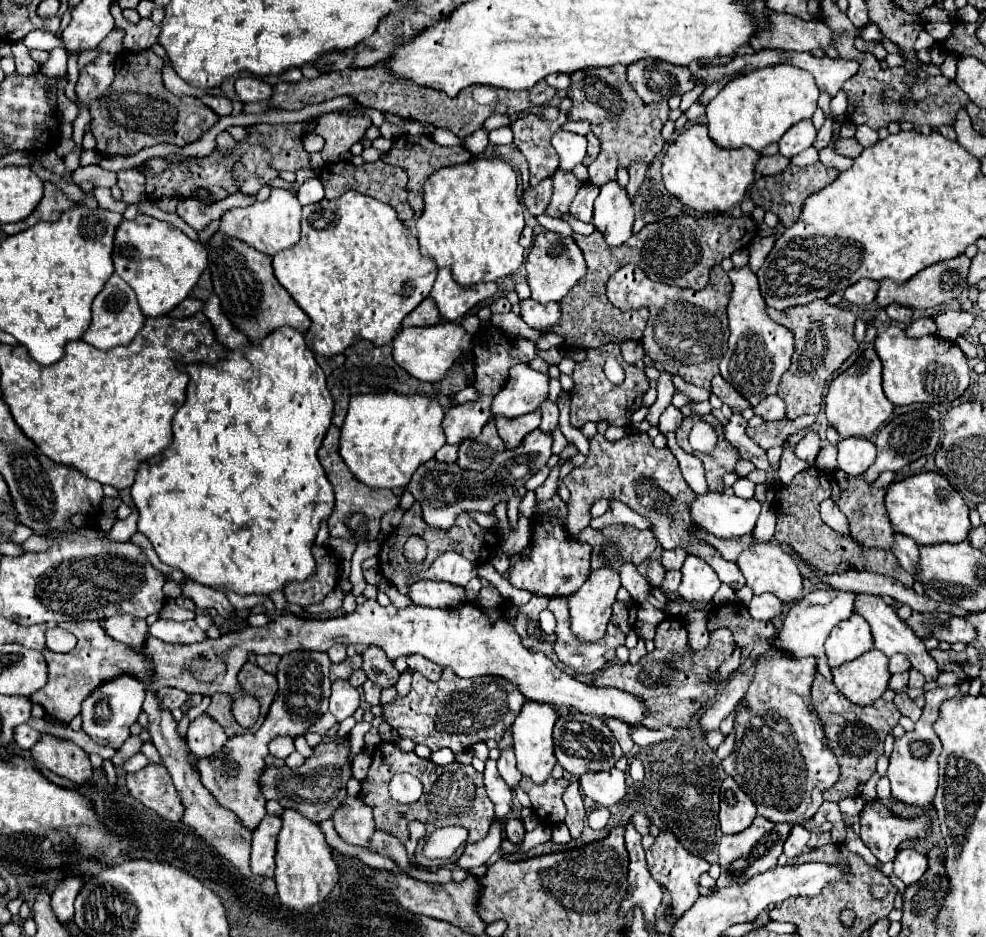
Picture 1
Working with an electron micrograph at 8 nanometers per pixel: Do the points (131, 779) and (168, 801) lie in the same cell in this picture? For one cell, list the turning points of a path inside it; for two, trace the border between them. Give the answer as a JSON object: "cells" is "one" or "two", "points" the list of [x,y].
{"cells":"one","points":[[148,788]]}

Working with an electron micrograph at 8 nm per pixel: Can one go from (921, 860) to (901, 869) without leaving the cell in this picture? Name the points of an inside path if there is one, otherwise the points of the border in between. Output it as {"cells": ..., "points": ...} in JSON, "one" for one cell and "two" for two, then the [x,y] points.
{"cells":"one","points":[[900,868]]}

